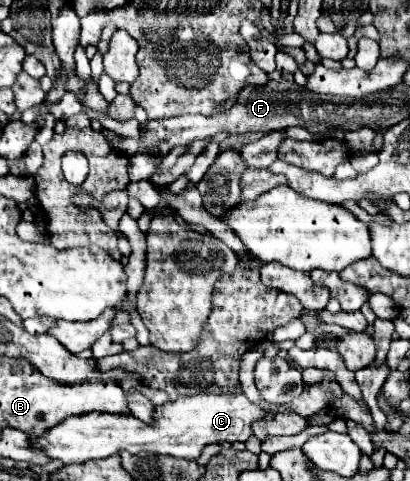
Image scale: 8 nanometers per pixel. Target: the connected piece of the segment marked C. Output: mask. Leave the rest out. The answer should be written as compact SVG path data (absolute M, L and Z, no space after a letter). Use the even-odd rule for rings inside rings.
M198 393L190 397L178 397L176 401L166 401L164 405L156 405L152 411L152 423L142 423L140 419L134 419L130 415L106 415L106 413L94 413L94 415L80 415L80 417L70 417L52 427L46 435L34 439L34 447L42 447L46 455L52 459L58 459L66 465L70 463L86 463L90 459L104 459L110 455L116 455L118 451L128 451L132 455L138 453L152 453L152 455L172 455L172 457L182 457L182 459L198 459L202 449L212 443L236 443L242 441L246 443L254 433L252 433L252 423L262 421L264 417L274 417L278 415L278 405L268 405L262 407L258 403L252 403L244 393L238 395L210 395L210 393Z

